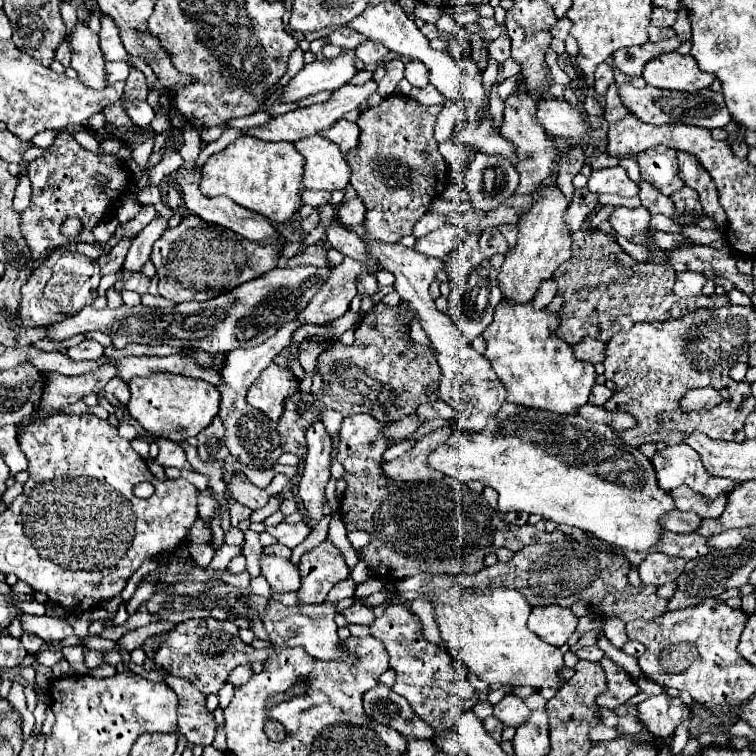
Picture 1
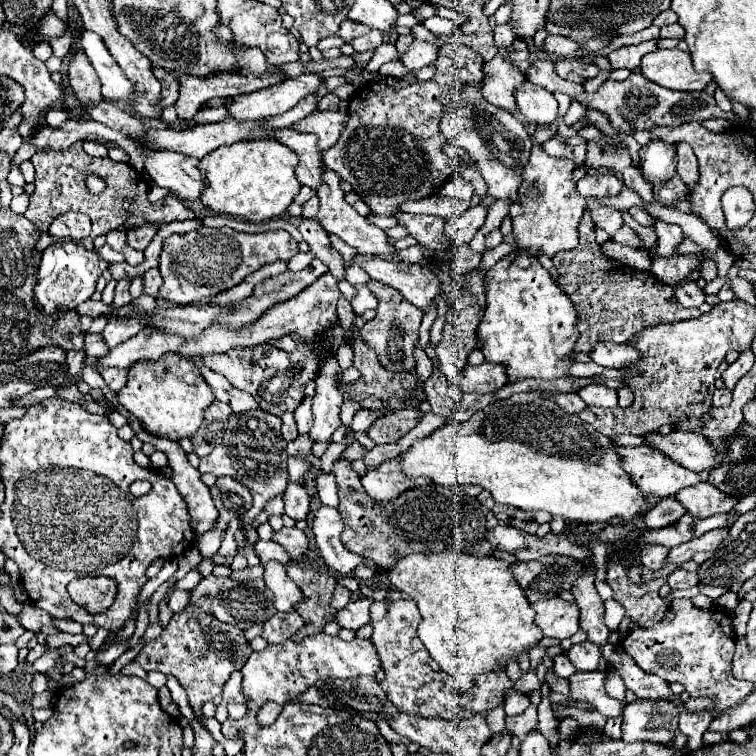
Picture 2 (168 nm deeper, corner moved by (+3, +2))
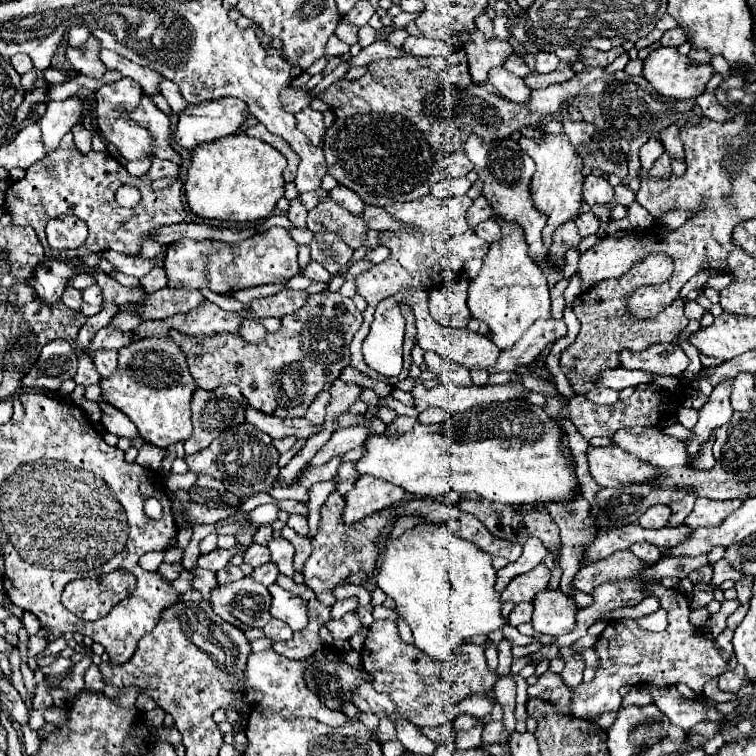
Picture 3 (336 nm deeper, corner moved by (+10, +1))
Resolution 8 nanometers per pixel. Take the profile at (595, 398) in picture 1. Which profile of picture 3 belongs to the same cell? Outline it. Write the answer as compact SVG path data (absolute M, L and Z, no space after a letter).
M596 387L586 393L586 397L598 405L612 405L618 401L618 391L610 387Z

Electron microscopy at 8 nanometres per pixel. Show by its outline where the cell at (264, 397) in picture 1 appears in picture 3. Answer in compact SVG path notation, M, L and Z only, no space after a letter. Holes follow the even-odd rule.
M324 291L324 293L310 295L306 299L304 307L300 307L296 313L292 313L288 317L282 317L282 327L276 333L268 333L262 343L248 343L238 333L216 333L216 337L188 337L188 335L172 329L170 337L184 351L188 369L200 389L210 391L222 383L236 383L242 389L242 395L248 399L248 403L254 409L284 419L284 417L306 415L306 409L316 399L318 391L324 389L324 383L332 383L334 379L338 379L342 369L350 365L348 349L350 349L352 337L360 329L360 325L362 325L362 313L356 309L352 299L342 297L340 293ZM284 365L292 365L292 393L290 395L284 393L282 385L278 383L278 373L282 371Z

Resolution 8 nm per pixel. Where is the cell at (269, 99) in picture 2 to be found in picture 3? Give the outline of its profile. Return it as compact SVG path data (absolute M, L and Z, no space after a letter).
M222 97L216 101L204 101L200 105L188 105L178 115L178 125L172 135L174 143L182 149L194 149L200 143L212 143L226 135L232 135L244 123L244 101L236 97Z

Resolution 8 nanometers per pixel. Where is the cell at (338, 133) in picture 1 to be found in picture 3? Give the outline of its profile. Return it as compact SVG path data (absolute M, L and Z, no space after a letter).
M304 107L294 117L298 119L298 129L312 141L312 145L320 145L320 139L324 135L322 113L320 111L314 111L310 107Z

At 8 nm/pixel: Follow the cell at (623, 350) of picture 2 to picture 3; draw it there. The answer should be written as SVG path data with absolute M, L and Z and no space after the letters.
M656 343L642 353L622 351L620 361L624 369L642 369L656 375L674 377L680 377L690 365L690 359L686 357L678 343Z

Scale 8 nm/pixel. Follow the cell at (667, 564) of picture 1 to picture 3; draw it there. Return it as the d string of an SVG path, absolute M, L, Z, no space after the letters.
M636 543L630 547L630 551L646 563L656 563L660 559L660 549L652 543Z

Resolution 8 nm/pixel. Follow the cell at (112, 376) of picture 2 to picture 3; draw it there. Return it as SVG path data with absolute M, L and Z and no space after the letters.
M104 349L104 351L96 353L94 365L96 365L96 369L98 369L98 373L100 373L102 377L112 375L112 373L116 371L116 367L118 367L118 351Z

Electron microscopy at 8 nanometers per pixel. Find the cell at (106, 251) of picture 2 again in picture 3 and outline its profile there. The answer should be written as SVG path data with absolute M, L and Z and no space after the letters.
M146 241L144 243L144 247L142 247L142 251L140 251L140 255L144 255L144 257L162 257L164 255L164 247L160 245L160 243L156 243L156 241Z

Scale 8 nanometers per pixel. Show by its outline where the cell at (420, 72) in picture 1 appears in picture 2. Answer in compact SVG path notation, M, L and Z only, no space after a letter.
M415 40L415 42L409 46L407 54L403 56L403 64L405 64L405 68L407 68L409 72L417 72L419 68L435 62L437 52L439 52L437 46L429 44L429 42L419 42L419 40Z

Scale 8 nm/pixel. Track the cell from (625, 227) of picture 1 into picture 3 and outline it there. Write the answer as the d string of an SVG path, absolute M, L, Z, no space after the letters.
M588 211L588 213L580 213L576 217L576 227L578 227L580 237L588 237L588 235L594 235L598 231L600 221L596 219L596 215L592 211Z

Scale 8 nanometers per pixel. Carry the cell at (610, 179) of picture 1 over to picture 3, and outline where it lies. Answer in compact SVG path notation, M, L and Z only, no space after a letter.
M590 173L584 179L584 187L582 187L582 197L588 205L606 205L614 199L614 187L606 181L604 175L596 175Z

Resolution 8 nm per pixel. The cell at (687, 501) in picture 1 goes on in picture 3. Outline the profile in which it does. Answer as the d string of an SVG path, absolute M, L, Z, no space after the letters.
M698 499L692 513L686 517L686 525L696 527L716 527L724 517L736 511L742 505L740 499L732 501L712 501L712 499Z

